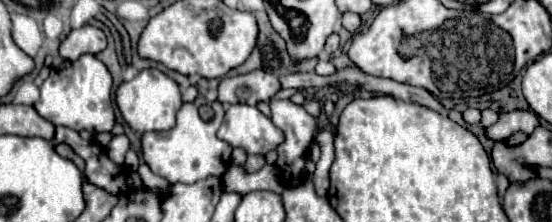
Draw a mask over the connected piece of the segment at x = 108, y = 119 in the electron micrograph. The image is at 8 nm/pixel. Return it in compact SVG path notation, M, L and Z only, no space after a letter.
M82 55L78 61L66 63L62 69L50 73L40 87L40 99L34 103L34 109L54 125L64 125L74 131L112 131L116 123L112 109L112 75L94 55Z

